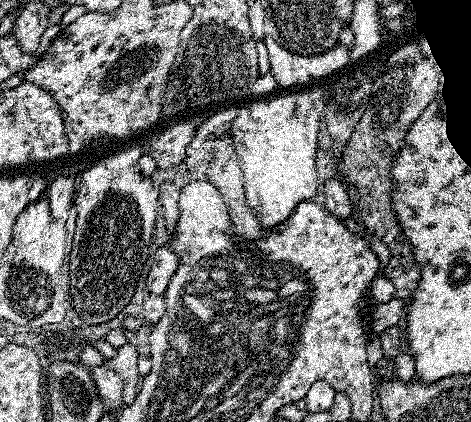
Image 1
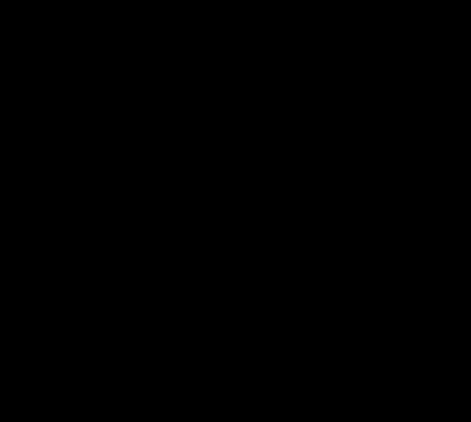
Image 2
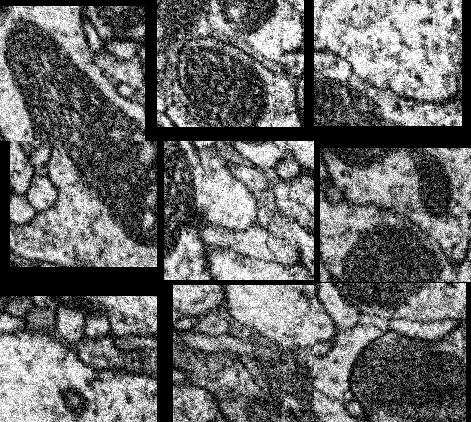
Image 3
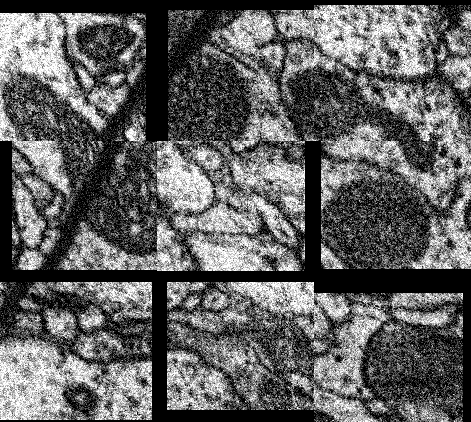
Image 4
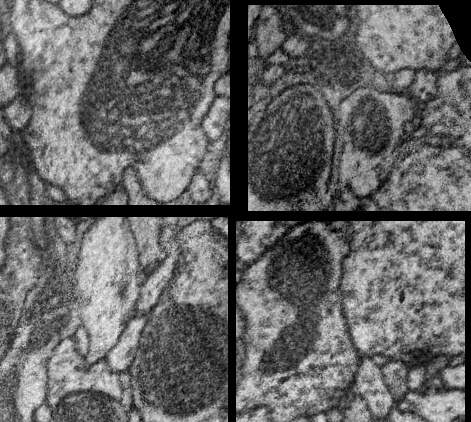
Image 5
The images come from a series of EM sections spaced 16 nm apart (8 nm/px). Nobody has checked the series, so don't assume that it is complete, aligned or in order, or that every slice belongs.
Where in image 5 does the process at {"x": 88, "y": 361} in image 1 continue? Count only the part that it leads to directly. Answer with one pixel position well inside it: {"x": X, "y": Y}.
{"x": 295, "y": 47}

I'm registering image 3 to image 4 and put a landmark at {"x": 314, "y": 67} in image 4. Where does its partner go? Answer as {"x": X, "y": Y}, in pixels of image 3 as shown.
{"x": 343, "y": 82}

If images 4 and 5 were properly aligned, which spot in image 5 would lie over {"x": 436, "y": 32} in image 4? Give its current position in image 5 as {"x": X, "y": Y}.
{"x": 397, "y": 352}

